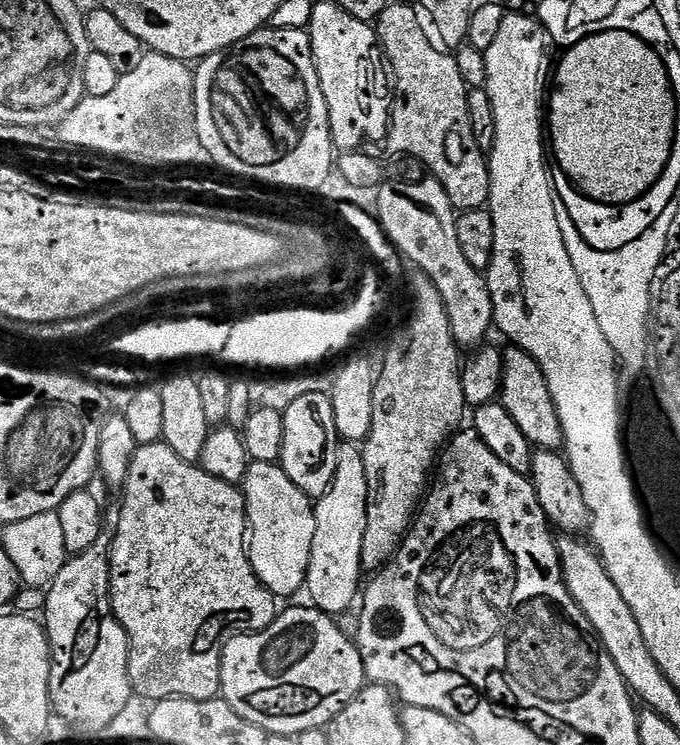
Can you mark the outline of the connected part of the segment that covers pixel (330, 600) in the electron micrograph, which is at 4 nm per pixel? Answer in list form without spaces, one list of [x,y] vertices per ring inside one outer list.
[[[341,443],[338,470],[334,470],[334,482],[330,490],[326,490],[326,494],[315,501],[314,507],[316,525],[314,546],[310,550],[306,592],[312,595],[311,603],[321,612],[337,614],[336,612],[346,611],[352,603],[357,603],[358,593],[362,588],[360,562],[362,538],[366,535],[368,487],[364,453],[355,443]]]

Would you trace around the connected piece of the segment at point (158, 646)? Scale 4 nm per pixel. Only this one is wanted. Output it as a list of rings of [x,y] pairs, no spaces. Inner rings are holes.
[[[166,443],[159,444],[142,444],[137,447],[134,458],[130,462],[130,470],[126,474],[126,482],[122,489],[124,501],[120,504],[120,521],[114,527],[114,535],[112,538],[112,550],[110,559],[112,562],[112,591],[110,599],[112,602],[112,612],[116,615],[116,621],[126,630],[128,635],[128,673],[130,674],[130,682],[132,683],[133,693],[137,697],[145,696],[148,702],[155,702],[157,700],[214,700],[220,696],[220,659],[222,658],[222,650],[224,643],[232,636],[243,636],[250,632],[261,632],[266,630],[266,626],[270,626],[270,622],[274,622],[278,615],[277,597],[272,595],[272,591],[267,588],[264,583],[256,577],[256,572],[252,568],[252,563],[248,560],[248,542],[250,535],[248,530],[248,511],[244,509],[244,494],[237,485],[230,482],[222,482],[222,478],[214,478],[214,474],[206,474],[206,470],[201,468],[199,463],[191,464],[182,458],[178,458],[178,454],[174,454],[174,450],[170,450],[170,446]]]

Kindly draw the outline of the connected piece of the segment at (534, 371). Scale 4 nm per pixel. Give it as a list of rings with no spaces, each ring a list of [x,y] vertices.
[[[515,346],[503,349],[504,369],[500,383],[499,403],[518,422],[518,430],[526,434],[529,444],[540,450],[560,450],[564,447],[564,431],[558,418],[558,410],[554,406],[554,398],[548,389],[546,378],[538,366],[538,362],[530,354],[526,354]]]

